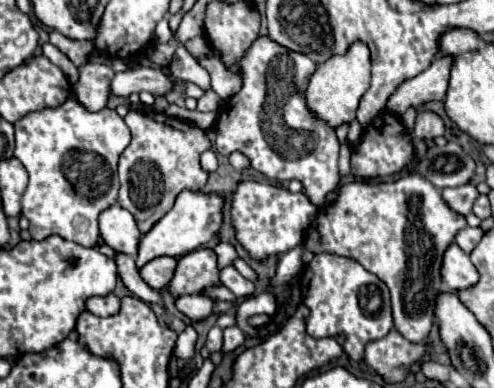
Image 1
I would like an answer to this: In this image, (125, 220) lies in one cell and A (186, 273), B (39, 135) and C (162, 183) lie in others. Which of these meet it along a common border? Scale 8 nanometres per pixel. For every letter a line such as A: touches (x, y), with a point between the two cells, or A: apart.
A: apart
B: touches (98, 220)
C: touches (132, 215)

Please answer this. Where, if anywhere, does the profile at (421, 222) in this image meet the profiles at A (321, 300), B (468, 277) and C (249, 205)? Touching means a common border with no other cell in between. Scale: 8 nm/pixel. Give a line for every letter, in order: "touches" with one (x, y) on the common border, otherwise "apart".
A: touches (369, 272)
B: touches (441, 266)
C: touches (309, 226)

